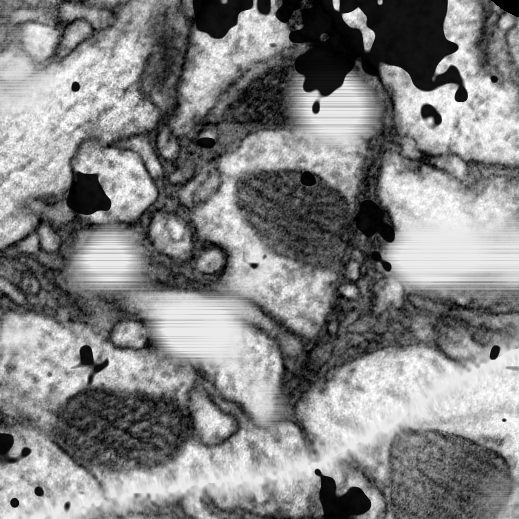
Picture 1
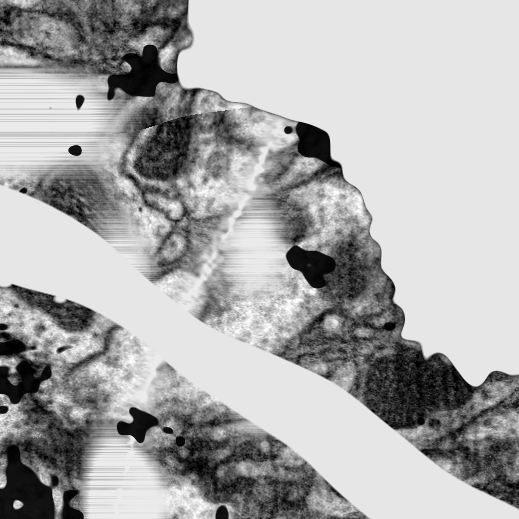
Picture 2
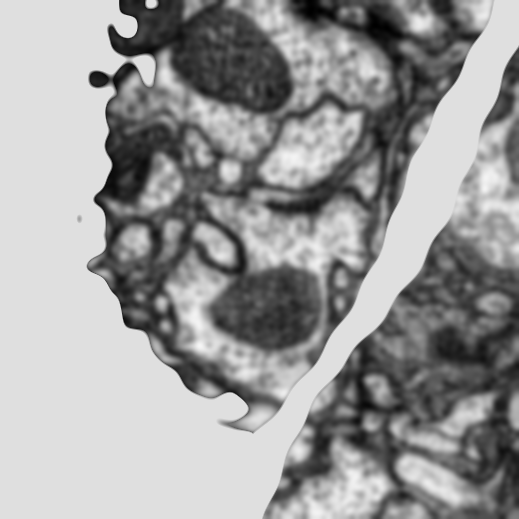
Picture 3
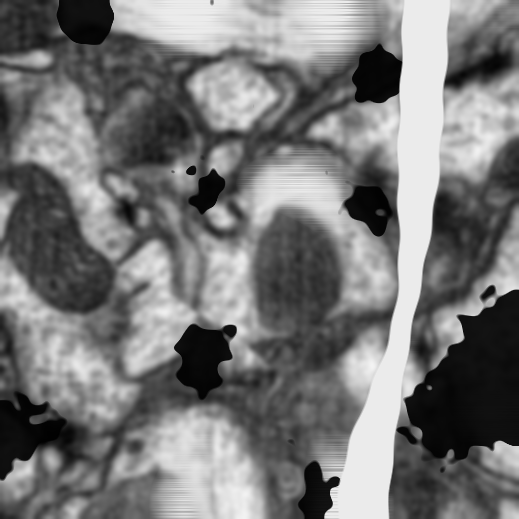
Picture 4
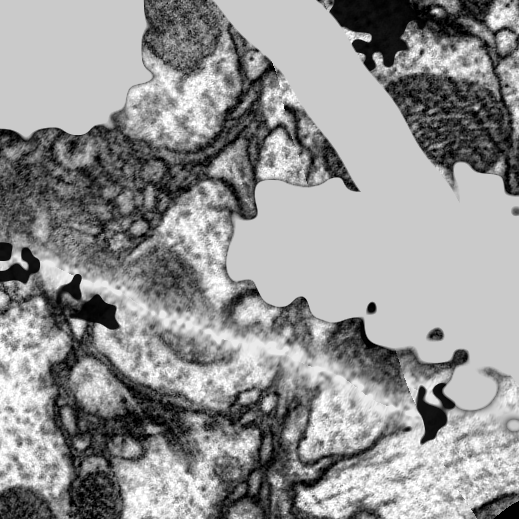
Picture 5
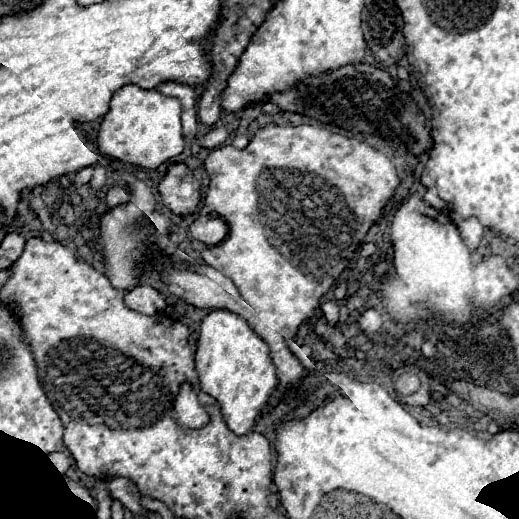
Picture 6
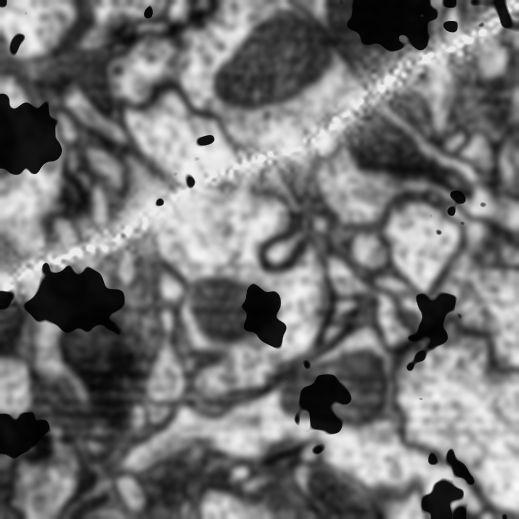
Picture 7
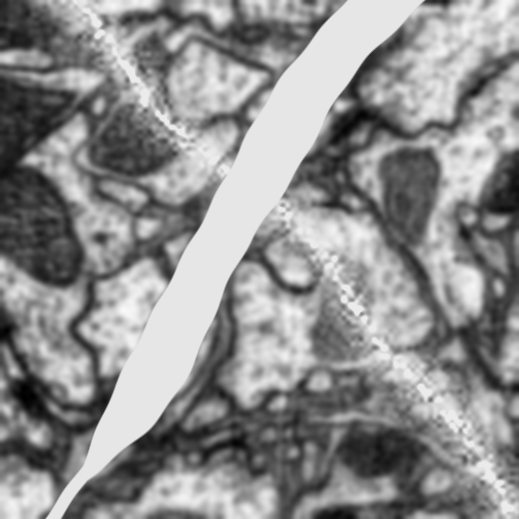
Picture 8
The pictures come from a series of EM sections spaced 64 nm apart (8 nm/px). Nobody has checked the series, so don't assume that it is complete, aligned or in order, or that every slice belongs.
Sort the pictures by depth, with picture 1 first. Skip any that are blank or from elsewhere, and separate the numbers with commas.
1, 6, 4, 5, 3, 8, 7, 2

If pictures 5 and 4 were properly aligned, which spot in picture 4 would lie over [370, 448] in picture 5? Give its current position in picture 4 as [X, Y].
[224, 57]

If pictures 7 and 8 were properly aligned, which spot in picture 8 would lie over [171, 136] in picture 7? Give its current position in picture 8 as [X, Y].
[114, 333]

